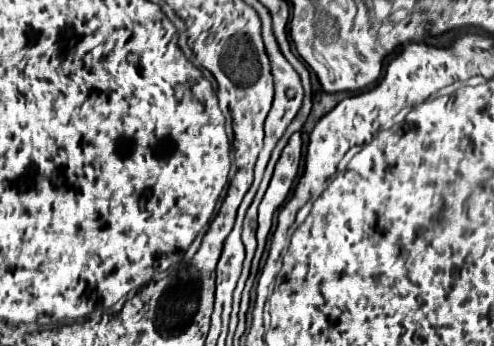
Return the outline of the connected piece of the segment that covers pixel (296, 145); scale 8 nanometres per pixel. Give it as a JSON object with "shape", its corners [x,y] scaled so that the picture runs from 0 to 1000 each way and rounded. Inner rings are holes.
{"shape":[[[595,384],[559,471],[547,540],[522,598],[522,656],[551,656],[551,627],[575,592],[599,517],[607,448],[611,448],[611,402],[607,384]]]}

